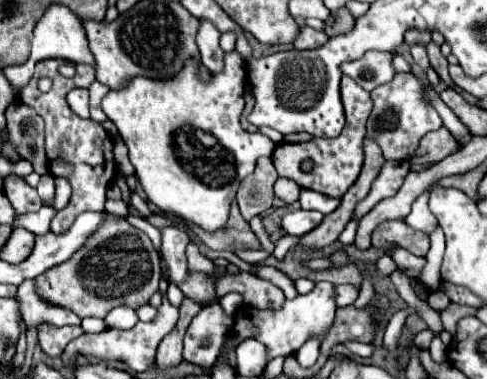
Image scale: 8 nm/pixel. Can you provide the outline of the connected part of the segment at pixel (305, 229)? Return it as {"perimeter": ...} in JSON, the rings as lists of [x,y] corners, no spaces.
{"perimeter":[[[293,211],[293,213],[287,213],[283,217],[283,231],[289,233],[289,235],[305,235],[309,233],[313,227],[317,227],[323,219],[323,213],[317,213],[317,211]]]}

